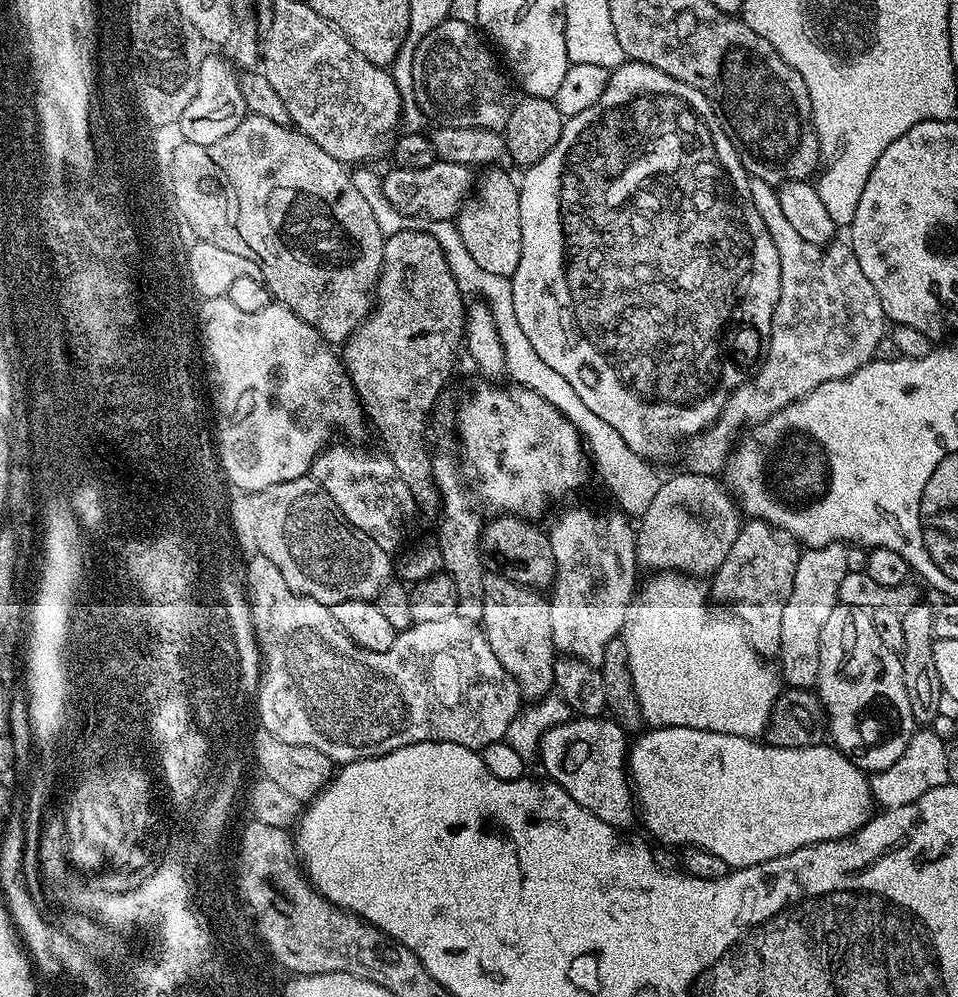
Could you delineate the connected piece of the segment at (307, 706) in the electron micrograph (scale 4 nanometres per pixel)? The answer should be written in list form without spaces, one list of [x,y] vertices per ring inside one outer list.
[[[253,555],[253,560],[248,564],[248,590],[246,597],[250,609],[250,623],[256,631],[256,644],[260,647],[260,652],[264,655],[262,662],[263,672],[280,670],[280,690],[290,692],[288,698],[292,698],[292,706],[286,706],[286,720],[276,722],[274,726],[266,726],[264,730],[269,731],[276,739],[282,742],[294,743],[295,746],[308,746],[320,750],[326,754],[337,765],[343,766],[353,764],[356,760],[369,760],[375,756],[385,756],[387,752],[393,752],[399,748],[405,748],[411,744],[421,744],[422,742],[454,742],[458,746],[466,746],[473,750],[483,750],[490,743],[498,743],[505,739],[508,727],[514,722],[516,716],[522,711],[522,697],[514,678],[506,674],[502,662],[498,662],[494,650],[490,650],[490,642],[486,638],[483,627],[475,620],[467,620],[461,616],[454,615],[440,622],[420,622],[413,623],[412,627],[397,635],[394,646],[385,652],[375,652],[359,648],[346,633],[336,626],[332,617],[331,607],[322,602],[318,602],[309,596],[297,596],[286,586],[282,574],[278,574],[278,568],[274,562],[270,562],[265,556]]]

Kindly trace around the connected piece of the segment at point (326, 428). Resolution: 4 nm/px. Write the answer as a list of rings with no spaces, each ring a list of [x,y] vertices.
[[[219,296],[208,303],[204,308],[204,340],[208,340],[208,356],[212,356],[212,364],[216,364],[216,377],[221,382],[230,382],[230,391],[224,395],[224,400],[220,400],[220,417],[216,420],[216,440],[222,452],[219,467],[227,466],[231,472],[233,485],[249,486],[256,488],[263,483],[270,482],[270,478],[283,478],[295,475],[305,475],[312,467],[316,457],[320,455],[330,444],[332,435],[336,428],[345,428],[348,432],[356,432],[363,424],[366,424],[366,413],[360,403],[360,398],[356,394],[356,388],[348,376],[348,371],[343,366],[341,357],[334,353],[333,345],[320,336],[314,326],[310,326],[298,314],[294,314],[287,306],[279,302],[271,302],[264,309],[256,310],[254,313],[246,313],[238,310],[234,302],[227,296]]]

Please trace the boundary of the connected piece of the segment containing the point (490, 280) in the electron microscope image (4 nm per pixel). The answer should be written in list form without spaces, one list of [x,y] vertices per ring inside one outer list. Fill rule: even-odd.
[[[428,220],[426,231],[438,242],[446,262],[450,266],[450,274],[454,274],[454,282],[458,290],[465,296],[476,296],[483,303],[488,305],[492,311],[494,326],[498,332],[498,338],[502,342],[504,351],[504,367],[507,375],[513,376],[515,383],[523,388],[534,390],[536,395],[546,398],[550,406],[554,406],[560,413],[569,420],[580,432],[580,438],[584,441],[587,451],[590,453],[594,468],[600,471],[600,476],[604,479],[606,487],[612,491],[612,496],[616,499],[615,507],[619,511],[632,518],[639,518],[646,510],[650,510],[650,502],[658,494],[658,490],[665,482],[663,475],[659,476],[650,465],[644,464],[645,457],[639,452],[632,452],[622,440],[622,434],[614,430],[582,402],[574,386],[558,374],[558,370],[550,370],[538,354],[534,354],[534,346],[526,342],[526,334],[522,334],[522,326],[518,326],[518,318],[514,318],[512,309],[512,282],[509,277],[490,274],[490,270],[482,270],[474,258],[470,258],[470,250],[462,246],[461,235],[456,230],[455,223],[449,220]]]

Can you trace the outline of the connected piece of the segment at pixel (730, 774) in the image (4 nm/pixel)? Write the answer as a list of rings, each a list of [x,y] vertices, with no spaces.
[[[674,726],[673,728],[653,727],[651,730],[641,731],[631,741],[627,767],[630,773],[630,783],[634,789],[638,805],[639,819],[648,823],[648,828],[652,831],[654,838],[653,841],[667,846],[691,846],[702,850],[710,850],[710,854],[722,858],[722,862],[726,862],[729,869],[732,870],[749,868],[762,862],[770,862],[770,858],[778,858],[782,854],[790,854],[794,850],[805,848],[811,844],[821,844],[827,840],[841,840],[847,836],[853,836],[861,826],[868,823],[873,815],[872,785],[864,769],[858,767],[839,748],[829,746],[827,743],[825,743],[826,745],[820,743],[813,742],[807,748],[776,748],[774,745],[761,742],[756,738],[694,730],[686,726]]]

